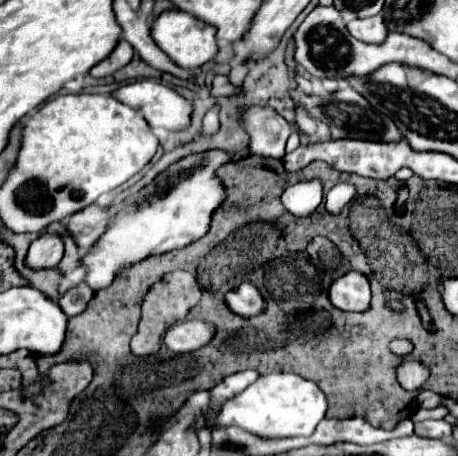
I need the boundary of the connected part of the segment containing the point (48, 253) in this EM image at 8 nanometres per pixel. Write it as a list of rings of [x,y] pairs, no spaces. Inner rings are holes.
[[[46,233],[30,245],[24,263],[30,269],[52,269],[60,263],[62,253],[64,253],[62,239],[54,233]]]

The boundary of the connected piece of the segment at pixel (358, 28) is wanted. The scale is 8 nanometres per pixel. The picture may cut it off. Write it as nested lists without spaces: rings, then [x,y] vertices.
[[[374,15],[370,19],[354,19],[348,23],[348,31],[352,37],[364,43],[382,43],[388,33],[382,15]]]

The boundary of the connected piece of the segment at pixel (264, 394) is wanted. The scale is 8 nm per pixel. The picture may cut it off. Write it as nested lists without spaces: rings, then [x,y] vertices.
[[[270,373],[258,377],[250,387],[246,387],[242,393],[234,395],[232,399],[224,401],[220,405],[220,413],[212,419],[212,427],[240,427],[250,433],[256,433],[260,437],[298,437],[298,435],[312,435],[316,425],[326,417],[326,395],[322,389],[296,373]]]

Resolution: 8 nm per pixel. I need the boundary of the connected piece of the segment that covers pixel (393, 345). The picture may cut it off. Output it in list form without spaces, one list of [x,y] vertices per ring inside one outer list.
[[[394,339],[390,343],[390,349],[393,353],[398,355],[399,357],[405,357],[412,352],[413,346],[406,339]]]

